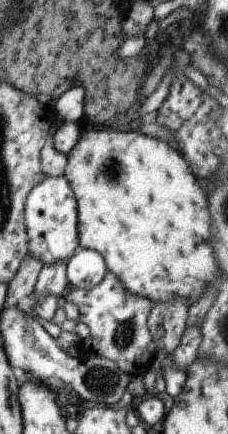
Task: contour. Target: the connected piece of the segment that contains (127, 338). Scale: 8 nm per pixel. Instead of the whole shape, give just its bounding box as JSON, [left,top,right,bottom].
[63,271,159,376]

